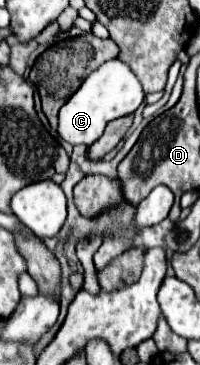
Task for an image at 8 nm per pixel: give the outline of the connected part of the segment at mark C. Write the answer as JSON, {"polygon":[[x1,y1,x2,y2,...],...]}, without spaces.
{"polygon":[[118,57,110,59,108,63,102,63,100,69,96,69,92,75,88,75,80,89,68,99,64,109,60,109,58,133,64,141,72,145,92,145,104,133,110,121,134,113,144,101,144,97,144,89,136,73,132,73,130,65,120,61]]}

